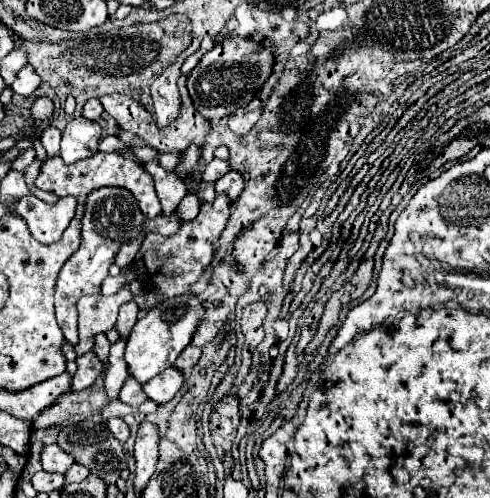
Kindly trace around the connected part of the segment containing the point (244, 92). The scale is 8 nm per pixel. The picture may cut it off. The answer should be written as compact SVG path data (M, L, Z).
M230 36L222 44L214 46L200 64L190 72L188 92L194 102L194 108L206 118L224 118L236 112L236 108L246 106L256 92L262 88L266 78L272 72L272 50L252 42L250 38Z

